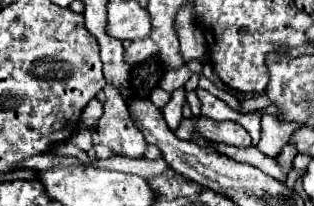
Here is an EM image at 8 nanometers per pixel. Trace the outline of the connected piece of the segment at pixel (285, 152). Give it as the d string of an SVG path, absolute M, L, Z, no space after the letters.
M286 145L286 147L282 149L282 153L280 153L280 157L276 159L284 175L288 175L288 173L292 171L292 161L294 161L294 157L296 157L296 149L294 149L292 145Z

